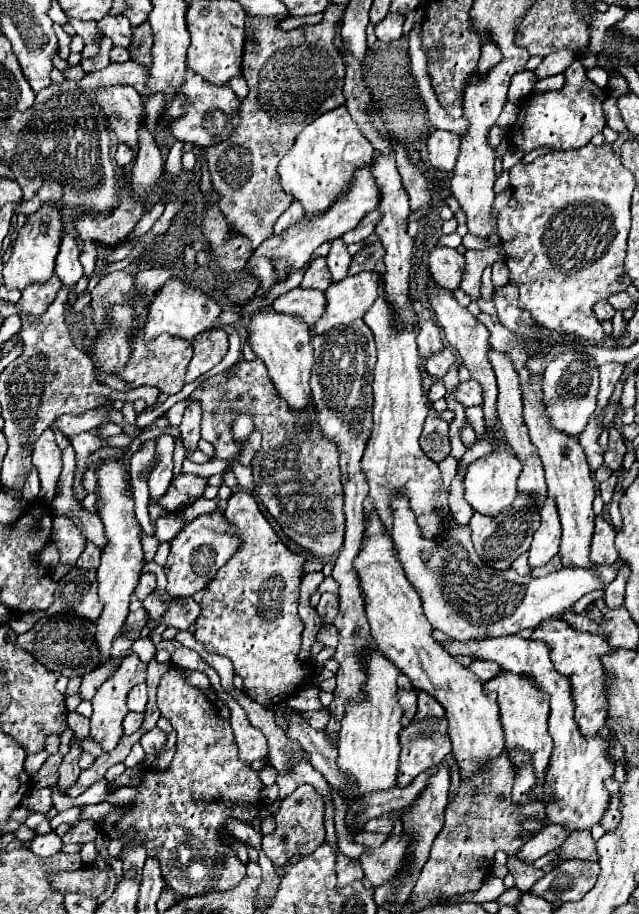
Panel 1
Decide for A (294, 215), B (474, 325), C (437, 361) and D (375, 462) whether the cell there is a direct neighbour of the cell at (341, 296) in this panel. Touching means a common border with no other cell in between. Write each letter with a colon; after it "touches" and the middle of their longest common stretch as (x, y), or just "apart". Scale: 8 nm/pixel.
A: apart
B: apart
C: apart
D: touches (373, 303)

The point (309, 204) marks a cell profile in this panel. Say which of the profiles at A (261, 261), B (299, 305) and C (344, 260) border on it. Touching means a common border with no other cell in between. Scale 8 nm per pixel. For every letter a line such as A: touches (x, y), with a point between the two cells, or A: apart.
A: touches (341, 195)
B: apart
C: apart

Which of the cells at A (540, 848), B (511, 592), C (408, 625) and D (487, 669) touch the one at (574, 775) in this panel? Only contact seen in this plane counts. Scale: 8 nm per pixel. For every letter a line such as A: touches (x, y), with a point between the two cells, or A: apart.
A: touches (561, 824)
B: touches (502, 636)
C: touches (447, 650)
D: touches (493, 661)

